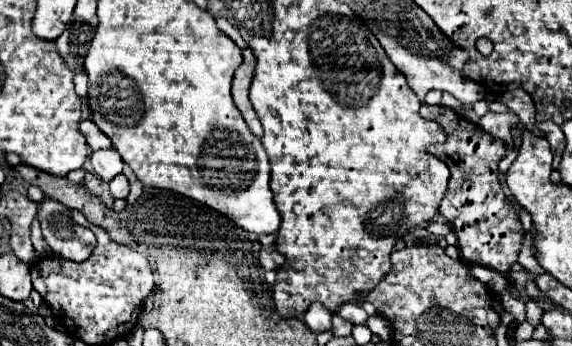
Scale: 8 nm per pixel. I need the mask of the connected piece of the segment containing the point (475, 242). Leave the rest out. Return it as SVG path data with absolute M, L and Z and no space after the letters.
M422 105L420 115L428 121L440 123L448 135L442 145L430 147L428 153L436 155L450 169L450 183L438 211L448 223L452 223L450 227L456 231L462 259L500 271L500 243L522 243L524 235L518 213L498 181L498 163L508 153L506 143L482 131L478 125L470 123L448 107Z

